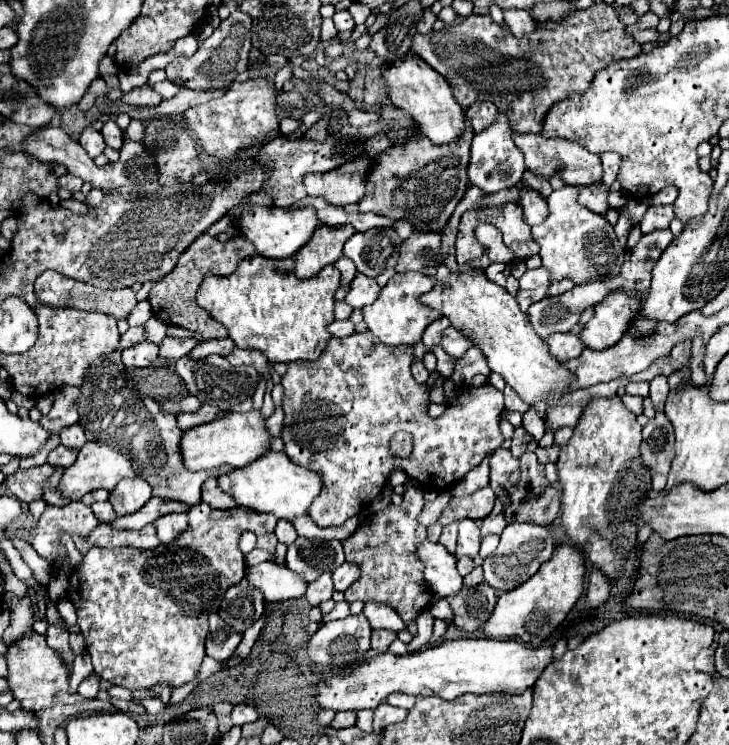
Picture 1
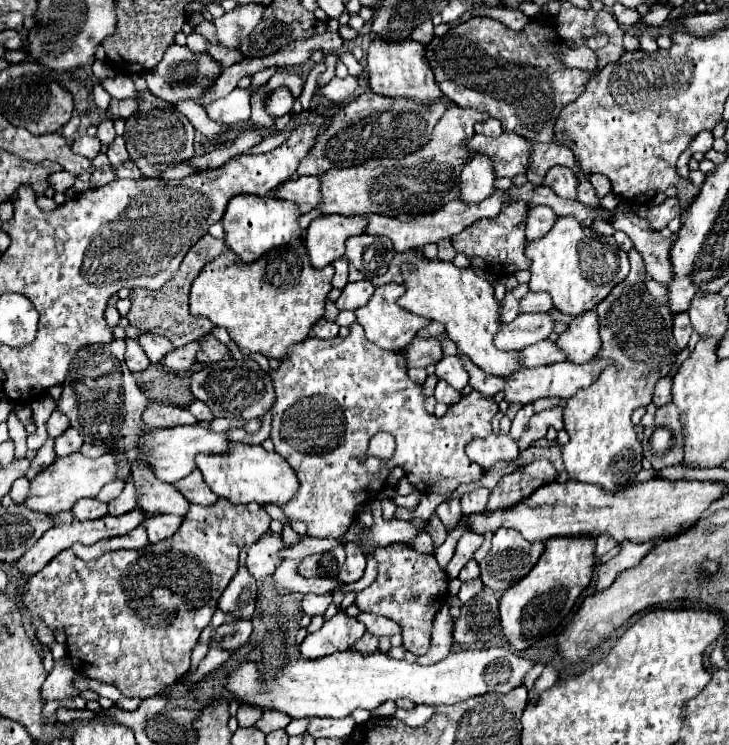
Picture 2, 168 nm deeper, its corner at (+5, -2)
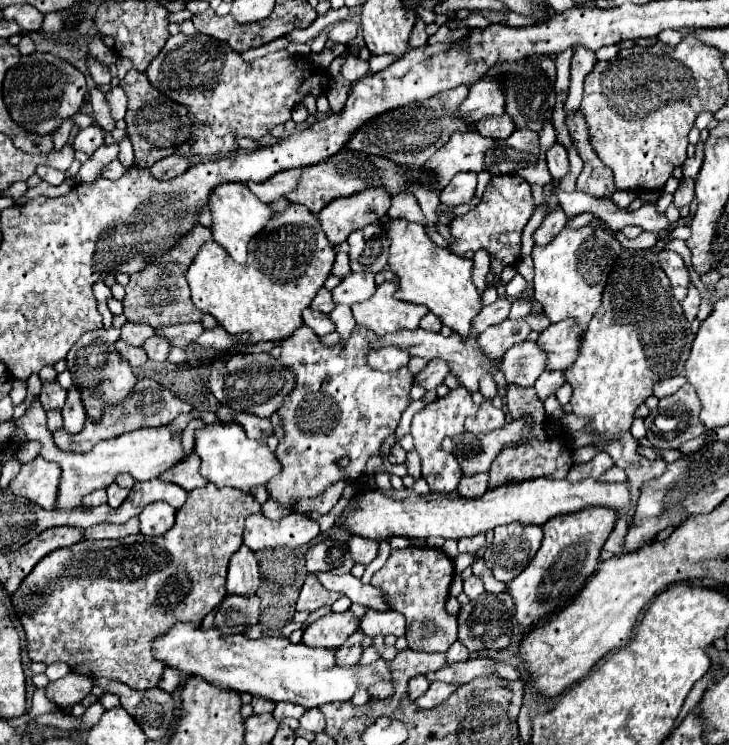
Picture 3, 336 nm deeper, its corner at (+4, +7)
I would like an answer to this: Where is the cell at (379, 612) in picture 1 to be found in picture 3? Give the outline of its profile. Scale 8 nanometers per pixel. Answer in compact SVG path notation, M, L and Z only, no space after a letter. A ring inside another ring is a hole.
M367 609L367 613L361 619L361 629L369 635L369 637L377 637L377 635L405 635L405 617L401 617L401 613L393 613L393 611L375 611L375 609Z

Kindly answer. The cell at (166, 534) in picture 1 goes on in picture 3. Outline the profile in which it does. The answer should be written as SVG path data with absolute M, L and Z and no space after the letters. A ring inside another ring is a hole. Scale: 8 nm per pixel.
M165 503L147 505L147 509L143 509L143 513L139 515L141 533L143 535L163 535L163 533L167 533L173 527L175 513L177 511L171 505L165 505Z

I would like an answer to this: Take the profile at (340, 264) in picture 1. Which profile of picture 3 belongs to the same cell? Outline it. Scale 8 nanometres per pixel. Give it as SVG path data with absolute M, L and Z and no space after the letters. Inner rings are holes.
M337 251L337 257L335 257L335 265L333 265L333 271L331 271L333 275L337 275L339 279L343 279L343 277L347 277L349 273L351 273L351 269L349 269L349 257L347 257L347 253L343 253L343 251Z

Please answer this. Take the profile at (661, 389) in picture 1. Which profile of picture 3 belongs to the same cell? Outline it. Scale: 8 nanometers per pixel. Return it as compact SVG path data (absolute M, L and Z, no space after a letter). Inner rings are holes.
M667 377L667 379L663 379L663 381L659 381L655 385L655 393L653 395L659 397L659 399L663 399L667 395L677 393L681 385L685 385L685 377Z

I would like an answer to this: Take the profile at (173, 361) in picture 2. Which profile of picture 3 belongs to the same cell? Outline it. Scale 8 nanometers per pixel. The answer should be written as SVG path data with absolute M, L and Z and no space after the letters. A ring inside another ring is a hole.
M153 335L151 339L147 339L141 347L147 351L147 357L151 361L167 361L169 351L173 349L173 345L169 341L165 341L163 337L157 337L157 335Z

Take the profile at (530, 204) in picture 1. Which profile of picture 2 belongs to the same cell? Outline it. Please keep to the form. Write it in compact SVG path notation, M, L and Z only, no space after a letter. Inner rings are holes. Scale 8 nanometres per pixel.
M534 206L528 210L528 222L526 222L526 238L528 242L540 240L556 222L556 214L548 206Z

